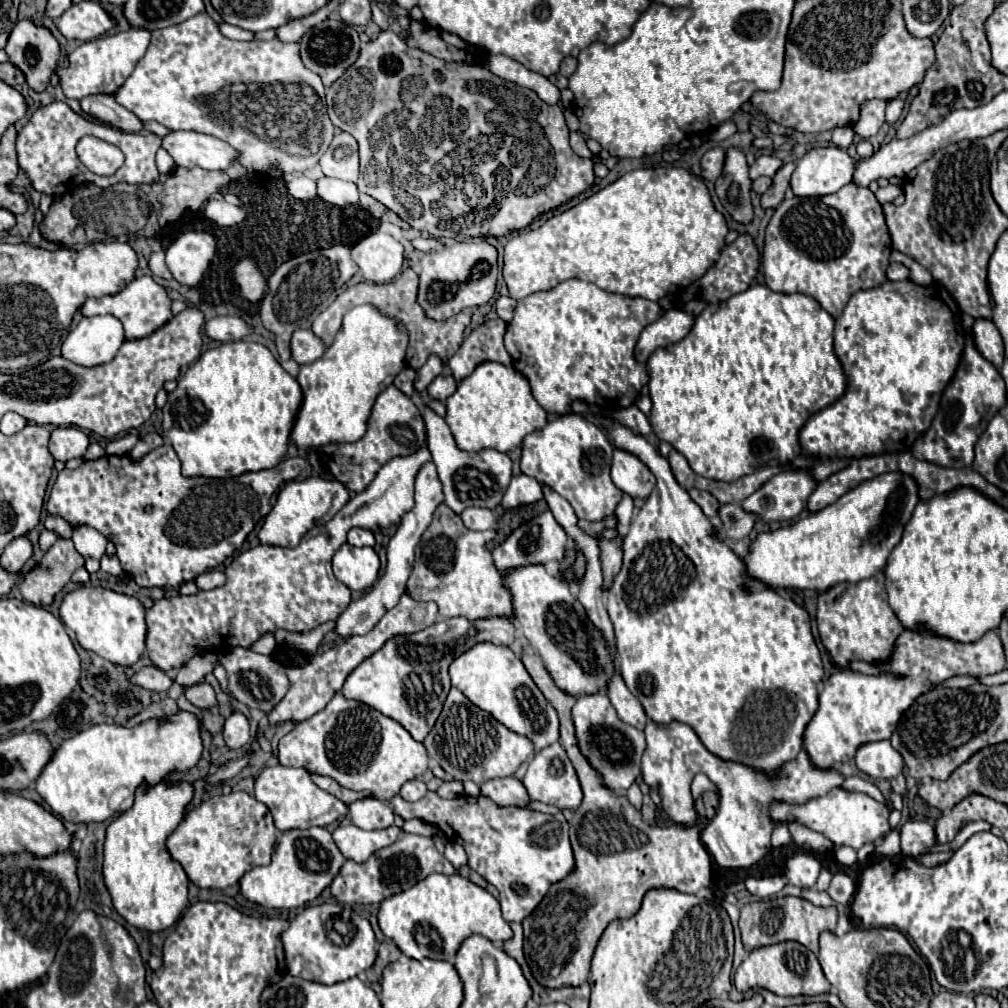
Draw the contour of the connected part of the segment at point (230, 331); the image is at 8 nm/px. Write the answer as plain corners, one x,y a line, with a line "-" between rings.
217,316
205,322
205,334
211,340
233,342
233,340
241,340
243,336
251,334
251,328
239,316

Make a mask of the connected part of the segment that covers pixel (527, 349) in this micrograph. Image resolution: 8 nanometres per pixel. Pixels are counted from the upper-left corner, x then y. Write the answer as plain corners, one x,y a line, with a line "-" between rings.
565,280
549,292
535,292
517,302
515,316
507,324
505,348
513,358
515,370
529,380
531,392
545,412
555,416
569,414
573,400
583,400
605,410
621,410
635,404
639,390
649,380
645,366
633,358
633,350
641,330
653,324
659,316
661,306
657,302
611,294
581,280

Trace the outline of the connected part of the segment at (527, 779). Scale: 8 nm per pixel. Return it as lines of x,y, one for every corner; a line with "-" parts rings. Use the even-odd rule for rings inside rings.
559,742
543,748
541,752
537,752
533,756
533,760
529,762
527,772
525,772
521,782
525,784
525,790
529,792
531,800
539,800
543,804
557,806
559,810
575,810
581,804
581,798
583,798
575,768
571,766
569,756
565,754
565,750
563,750
563,746

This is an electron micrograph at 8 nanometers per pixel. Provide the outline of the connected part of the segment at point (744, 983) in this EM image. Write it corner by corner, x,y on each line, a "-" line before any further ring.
779,942
771,946
761,946
749,950
747,958
741,962
741,966
735,972
735,988
739,992
747,992
753,988
767,988
779,996
815,996
829,992
831,984
825,978
817,956
797,942

